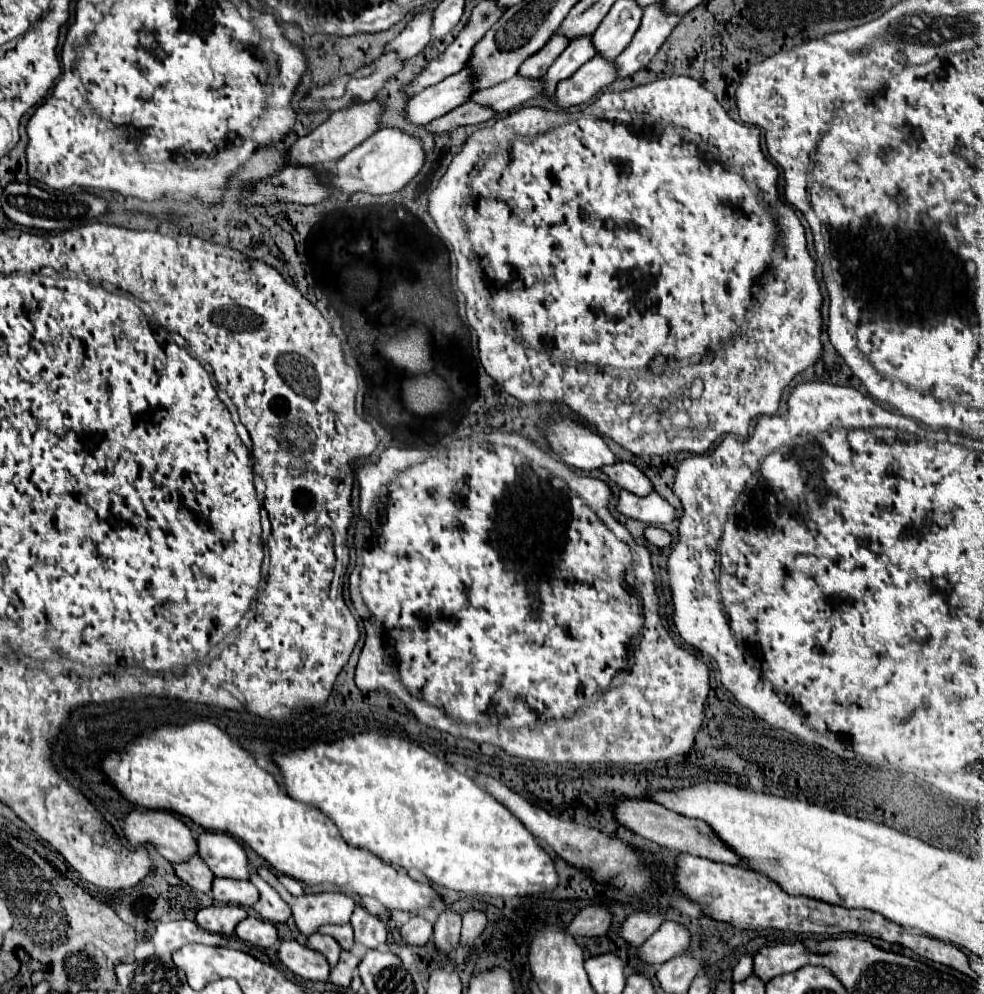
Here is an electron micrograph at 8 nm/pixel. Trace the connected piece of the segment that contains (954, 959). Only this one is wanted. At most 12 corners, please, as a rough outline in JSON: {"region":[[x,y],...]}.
{"region":[[676,854],[672,884],[738,930],[866,934],[968,974],[952,944]]}

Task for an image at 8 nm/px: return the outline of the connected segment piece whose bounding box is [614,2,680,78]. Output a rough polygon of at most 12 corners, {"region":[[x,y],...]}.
{"region":[[648,6],[630,46],[614,60],[616,78],[648,66],[678,16]]}

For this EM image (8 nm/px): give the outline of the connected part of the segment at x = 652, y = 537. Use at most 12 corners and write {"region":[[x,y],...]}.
{"region":[[648,526],[644,538],[650,544],[664,548],[672,542],[666,530]]}

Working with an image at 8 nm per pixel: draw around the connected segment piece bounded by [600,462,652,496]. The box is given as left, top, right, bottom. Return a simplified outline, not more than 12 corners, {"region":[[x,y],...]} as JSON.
{"region":[[630,462],[600,468],[620,488],[646,496],[650,480]]}

